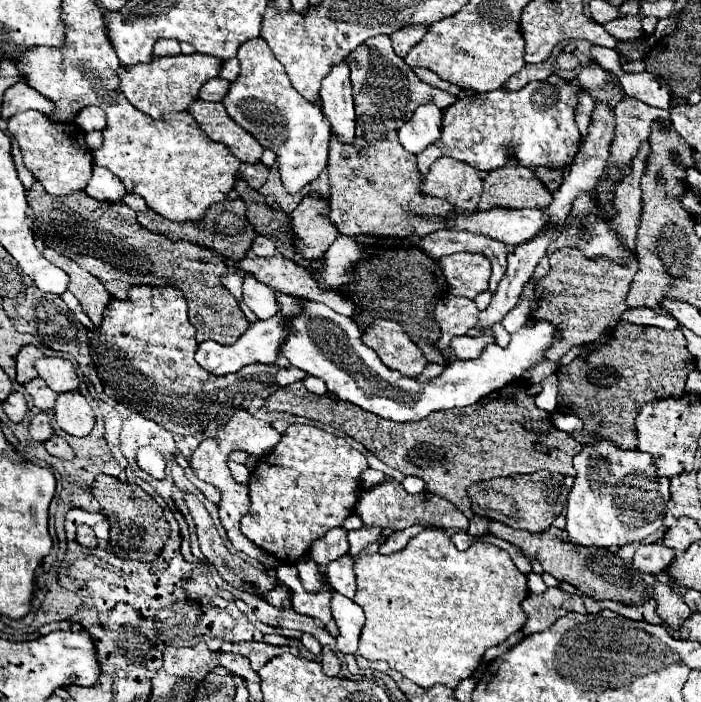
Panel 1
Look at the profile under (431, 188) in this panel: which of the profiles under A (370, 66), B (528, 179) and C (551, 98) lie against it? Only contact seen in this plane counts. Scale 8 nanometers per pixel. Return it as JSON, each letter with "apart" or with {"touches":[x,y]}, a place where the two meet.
{"A":{"touches":[436,196]},"B":{"touches":[481,193]},"C":{"touches":[463,162]}}

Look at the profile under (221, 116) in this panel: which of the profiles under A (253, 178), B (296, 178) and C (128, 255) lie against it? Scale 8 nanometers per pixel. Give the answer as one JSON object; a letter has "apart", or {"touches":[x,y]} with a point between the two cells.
{"A":{"touches":[250,162]},"B":{"touches":[241,126]},"C":"apart"}

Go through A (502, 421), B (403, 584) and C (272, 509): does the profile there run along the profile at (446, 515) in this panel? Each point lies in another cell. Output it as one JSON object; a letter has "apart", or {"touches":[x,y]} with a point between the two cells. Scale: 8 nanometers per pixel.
{"A":{"touches":[450,502]},"B":{"touches":[435,527]},"C":{"touches":[357,501]}}

